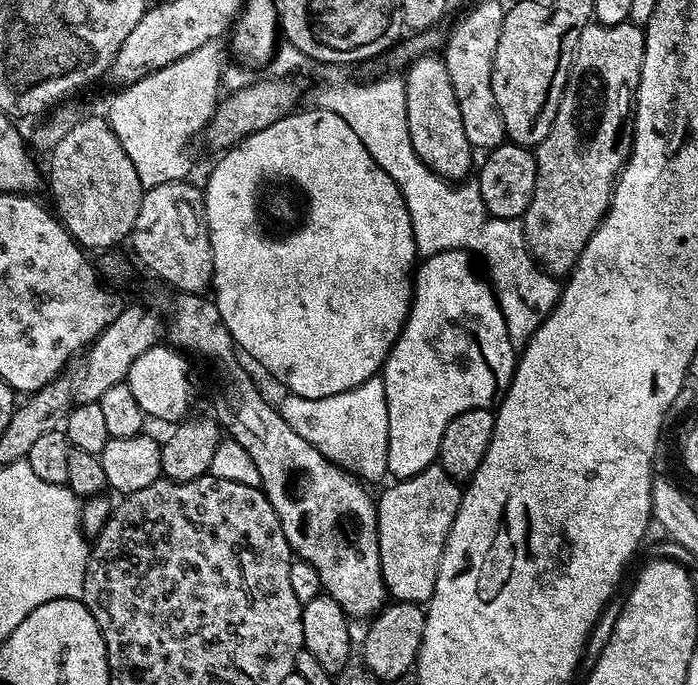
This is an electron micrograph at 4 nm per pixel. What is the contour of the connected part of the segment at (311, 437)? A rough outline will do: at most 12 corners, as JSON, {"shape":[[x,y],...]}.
{"shape":[[383,375],[282,418],[361,481],[388,476]]}

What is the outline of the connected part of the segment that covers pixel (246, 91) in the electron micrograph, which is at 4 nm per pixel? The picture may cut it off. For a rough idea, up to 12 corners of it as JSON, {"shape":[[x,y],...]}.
{"shape":[[292,78],[229,91],[206,129],[227,150],[297,107]]}

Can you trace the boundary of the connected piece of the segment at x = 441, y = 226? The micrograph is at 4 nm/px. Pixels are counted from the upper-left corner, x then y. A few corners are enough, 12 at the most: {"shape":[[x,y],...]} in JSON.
{"shape":[[403,75],[324,84],[390,174],[421,257],[484,259],[512,347],[560,300],[520,220],[488,213],[410,142]]}

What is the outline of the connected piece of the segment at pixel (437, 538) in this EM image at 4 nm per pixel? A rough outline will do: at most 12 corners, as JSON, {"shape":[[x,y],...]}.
{"shape":[[439,463],[376,505],[384,586],[424,606],[462,488]]}

